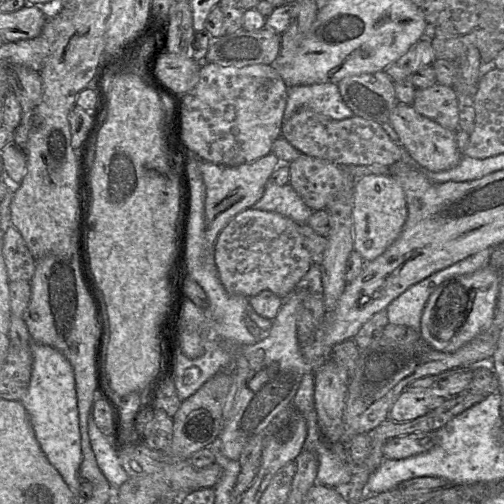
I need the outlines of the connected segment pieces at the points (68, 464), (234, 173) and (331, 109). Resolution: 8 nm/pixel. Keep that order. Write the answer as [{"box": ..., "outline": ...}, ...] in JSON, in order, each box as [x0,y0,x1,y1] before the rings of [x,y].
[{"box":[21,342,82,498],"outline":[[[32,342],[30,347],[33,355],[32,374],[27,393],[21,402],[29,414],[41,449],[77,498],[82,481],[79,476],[82,449],[73,367],[52,346]]]},{"box":[199,153,290,244],"outline":[[[272,153],[238,166],[218,165],[204,160],[200,162],[199,171],[206,189],[205,236],[209,242],[215,244],[219,233],[238,213],[252,208],[261,199],[271,174],[280,165],[289,166],[290,163],[280,162]]]},{"box":[283,82,354,123],"outline":[[[326,82],[288,87],[283,123],[302,107],[308,107],[334,120],[344,120],[354,116],[353,111],[344,102],[337,83]]]}]

